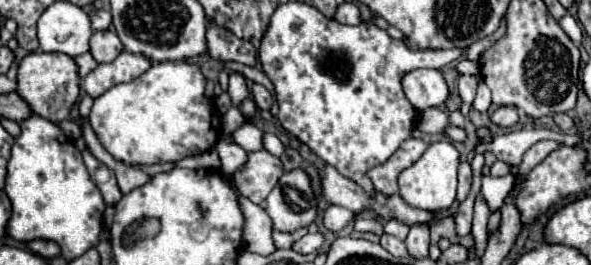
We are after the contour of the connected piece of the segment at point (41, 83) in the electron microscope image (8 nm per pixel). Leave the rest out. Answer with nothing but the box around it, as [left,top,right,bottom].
[17,51,79,121]

